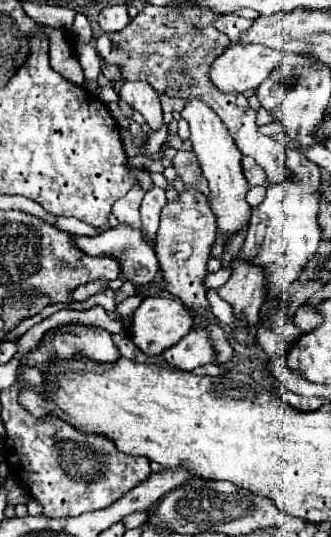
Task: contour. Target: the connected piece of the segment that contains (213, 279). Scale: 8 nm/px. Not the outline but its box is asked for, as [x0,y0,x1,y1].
[206,265,232,289]

